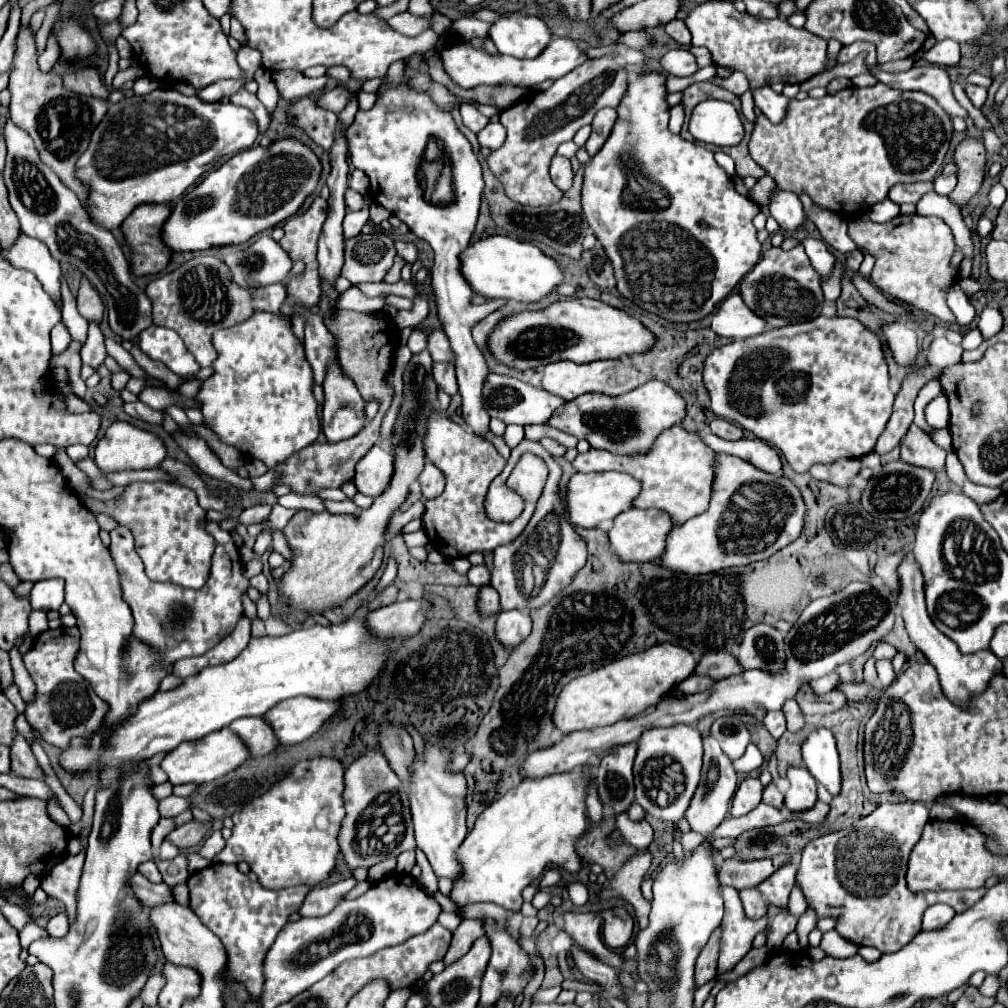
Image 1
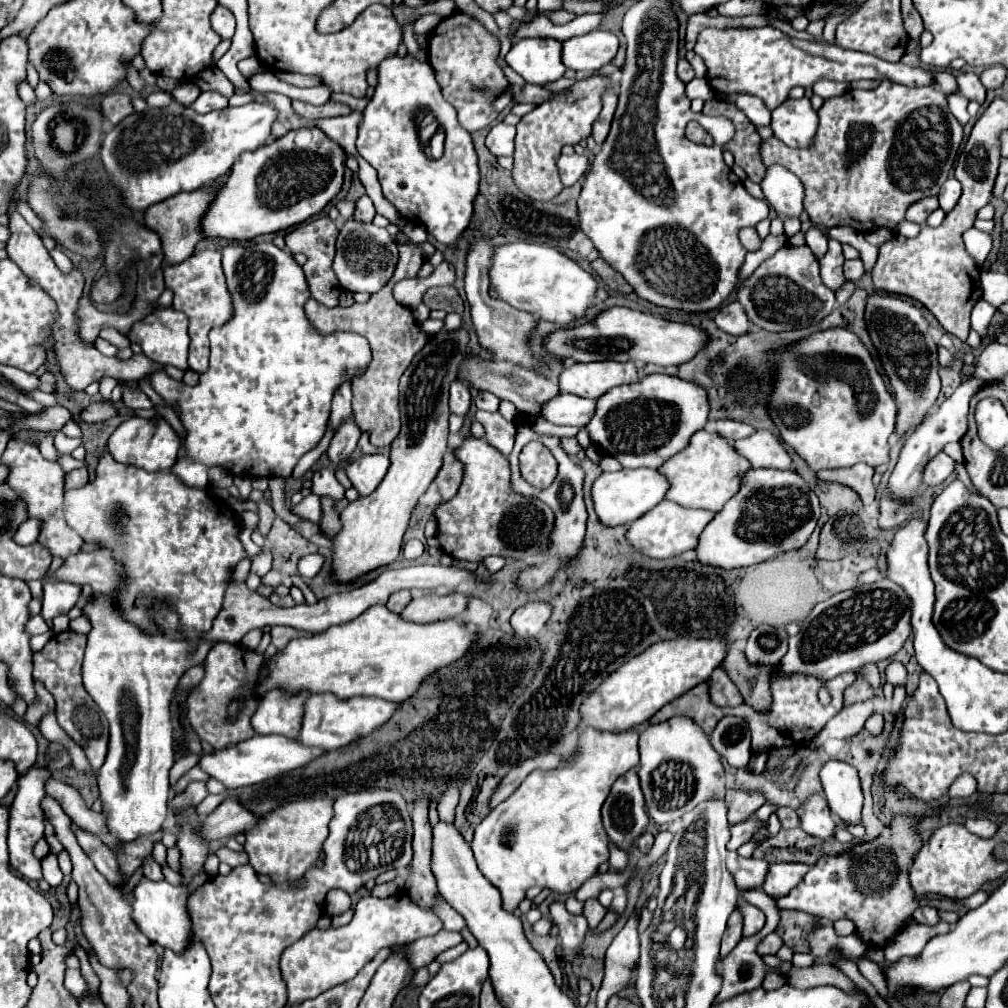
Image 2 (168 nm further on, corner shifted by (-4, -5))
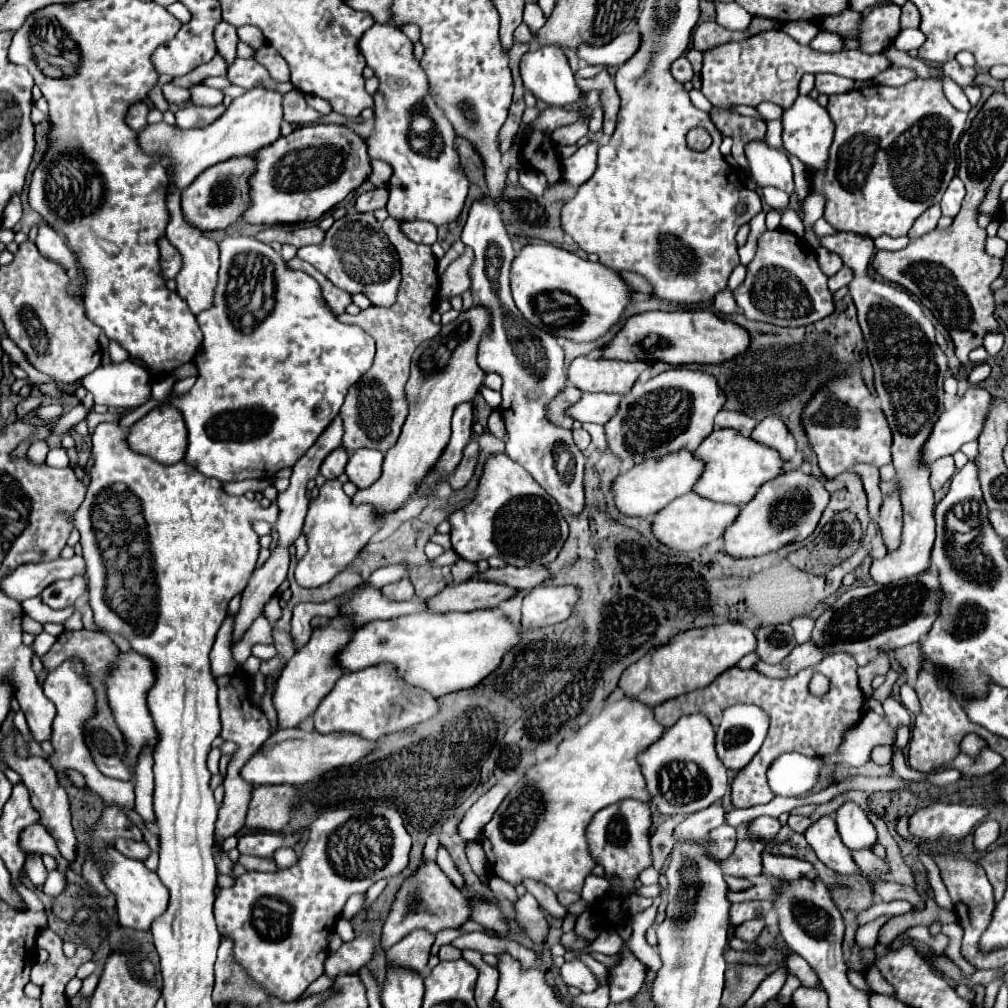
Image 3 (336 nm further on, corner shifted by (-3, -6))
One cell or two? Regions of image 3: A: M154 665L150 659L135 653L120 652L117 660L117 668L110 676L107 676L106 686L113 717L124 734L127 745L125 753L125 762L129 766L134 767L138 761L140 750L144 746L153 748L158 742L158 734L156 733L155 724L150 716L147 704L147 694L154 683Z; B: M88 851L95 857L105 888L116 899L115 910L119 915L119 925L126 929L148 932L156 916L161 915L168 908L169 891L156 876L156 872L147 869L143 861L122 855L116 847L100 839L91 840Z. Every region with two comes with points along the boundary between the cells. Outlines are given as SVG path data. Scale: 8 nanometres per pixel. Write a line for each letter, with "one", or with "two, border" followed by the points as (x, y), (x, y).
A: one
B: one

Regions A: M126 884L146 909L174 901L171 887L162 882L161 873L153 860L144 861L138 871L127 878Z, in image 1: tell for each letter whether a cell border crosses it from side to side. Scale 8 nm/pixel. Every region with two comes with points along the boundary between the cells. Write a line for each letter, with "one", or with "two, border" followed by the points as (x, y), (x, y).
A: two, border (138, 871), (155, 883), (162, 882)

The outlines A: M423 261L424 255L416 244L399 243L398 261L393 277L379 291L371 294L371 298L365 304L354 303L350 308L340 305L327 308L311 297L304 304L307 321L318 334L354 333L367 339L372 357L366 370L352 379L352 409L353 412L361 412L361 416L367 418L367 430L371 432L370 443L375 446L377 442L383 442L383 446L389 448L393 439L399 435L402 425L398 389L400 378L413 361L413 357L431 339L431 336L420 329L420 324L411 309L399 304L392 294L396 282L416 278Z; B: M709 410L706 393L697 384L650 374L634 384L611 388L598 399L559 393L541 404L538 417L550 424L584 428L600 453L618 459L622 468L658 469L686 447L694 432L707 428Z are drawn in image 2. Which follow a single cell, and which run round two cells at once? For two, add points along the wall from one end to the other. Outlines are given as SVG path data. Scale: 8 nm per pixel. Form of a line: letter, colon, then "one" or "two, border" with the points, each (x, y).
A: one
B: two, border (596, 399), (593, 405), (593, 413), (584, 427)

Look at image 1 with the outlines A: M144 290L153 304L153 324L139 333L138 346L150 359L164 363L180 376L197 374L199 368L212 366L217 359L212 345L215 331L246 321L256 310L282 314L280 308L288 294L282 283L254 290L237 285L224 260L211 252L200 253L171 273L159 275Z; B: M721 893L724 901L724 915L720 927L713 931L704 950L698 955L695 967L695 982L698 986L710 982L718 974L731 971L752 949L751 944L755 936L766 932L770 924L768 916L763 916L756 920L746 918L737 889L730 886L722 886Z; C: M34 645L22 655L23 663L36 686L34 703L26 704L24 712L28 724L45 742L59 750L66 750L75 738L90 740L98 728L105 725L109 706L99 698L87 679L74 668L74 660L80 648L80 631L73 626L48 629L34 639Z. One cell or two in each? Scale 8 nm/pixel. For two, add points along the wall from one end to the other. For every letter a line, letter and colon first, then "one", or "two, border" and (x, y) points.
A: two, border (153, 324), (172, 328), (180, 336), (184, 347), (199, 367)
B: two, border (720, 927), (717, 959), (718, 973)
C: one

